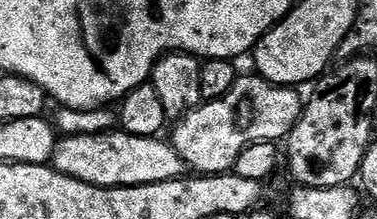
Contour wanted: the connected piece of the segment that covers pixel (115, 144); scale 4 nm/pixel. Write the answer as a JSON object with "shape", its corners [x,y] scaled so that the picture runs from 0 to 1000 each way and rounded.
{"shape":[[[318,598],[207,626],[164,621],[141,694],[135,753],[188,817],[276,863],[313,863],[329,845],[408,845],[493,804],[488,726],[464,694],[446,639],[427,639],[424,621],[371,626]]]}

